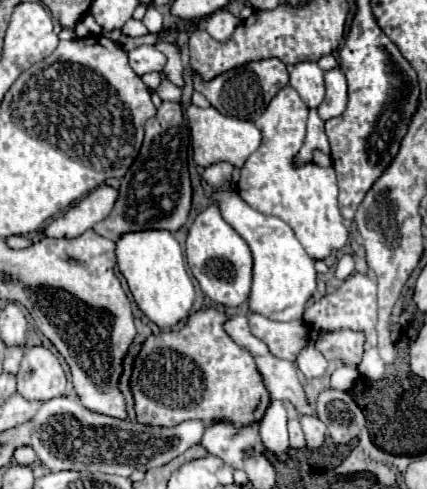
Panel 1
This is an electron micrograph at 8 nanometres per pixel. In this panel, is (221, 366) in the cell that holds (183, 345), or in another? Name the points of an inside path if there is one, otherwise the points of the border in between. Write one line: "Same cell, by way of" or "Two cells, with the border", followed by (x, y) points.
Same cell, by way of (208, 367)

